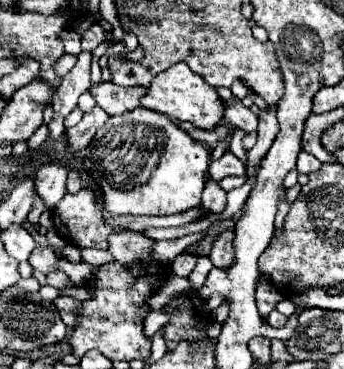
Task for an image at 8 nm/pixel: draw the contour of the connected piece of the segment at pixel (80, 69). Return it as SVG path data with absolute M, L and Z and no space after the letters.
M81 51L77 57L77 65L63 77L61 87L57 89L57 99L53 101L53 121L49 123L49 135L57 139L63 129L63 119L73 111L81 93L89 89L89 65L91 65L91 51Z

